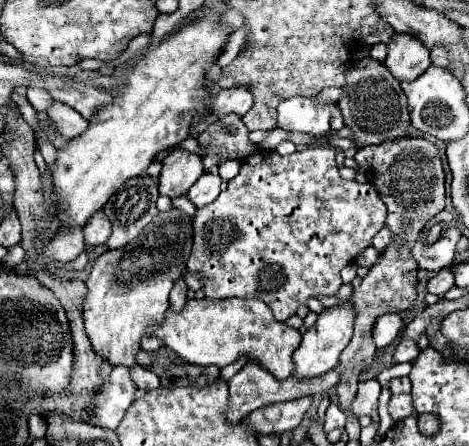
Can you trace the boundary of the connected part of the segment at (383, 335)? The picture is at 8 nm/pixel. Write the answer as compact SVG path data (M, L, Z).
M386 314L386 316L380 316L374 324L374 342L378 348L384 348L384 346L390 346L394 342L394 338L398 336L400 328L404 326L400 314Z

